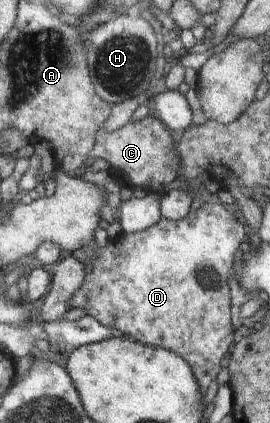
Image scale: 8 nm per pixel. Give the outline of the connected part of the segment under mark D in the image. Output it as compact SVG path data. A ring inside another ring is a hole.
M206 201L205 204L194 214L188 214L185 218L178 221L167 220L166 218L161 218L156 224L142 230L138 233L122 233L118 238L114 240L110 239L109 244L105 248L101 248L98 254L98 258L94 260L88 260L83 263L85 266L85 280L77 294L72 296L70 299L70 305L72 307L80 307L86 311L86 315L93 317L100 325L103 325L106 329L116 329L118 332L122 332L125 337L135 335L140 343L148 344L149 346L161 347L166 351L172 352L177 356L180 356L183 360L188 362L188 365L193 370L196 381L200 386L201 392L205 396L208 385L212 380L216 379L222 368L222 358L226 356L226 353L231 351L232 346L236 342L233 327L231 323L230 307L231 307L231 294L229 280L232 274L234 258L240 250L240 245L242 240L247 238L247 228L246 226L239 224L235 221L234 216L231 212L228 212L226 208L220 203Z

